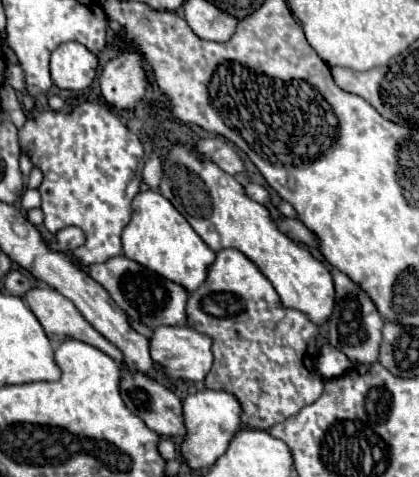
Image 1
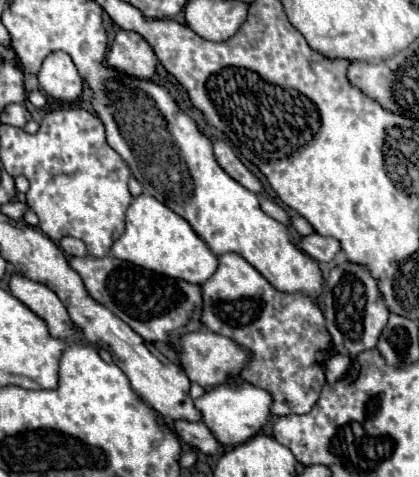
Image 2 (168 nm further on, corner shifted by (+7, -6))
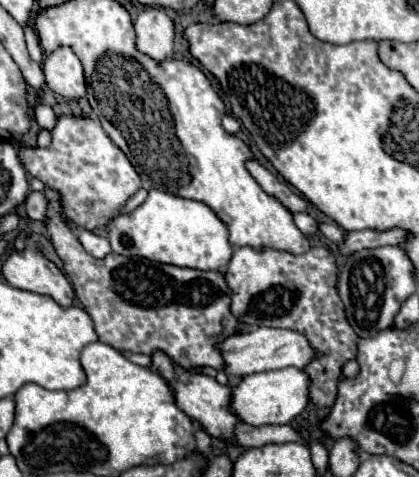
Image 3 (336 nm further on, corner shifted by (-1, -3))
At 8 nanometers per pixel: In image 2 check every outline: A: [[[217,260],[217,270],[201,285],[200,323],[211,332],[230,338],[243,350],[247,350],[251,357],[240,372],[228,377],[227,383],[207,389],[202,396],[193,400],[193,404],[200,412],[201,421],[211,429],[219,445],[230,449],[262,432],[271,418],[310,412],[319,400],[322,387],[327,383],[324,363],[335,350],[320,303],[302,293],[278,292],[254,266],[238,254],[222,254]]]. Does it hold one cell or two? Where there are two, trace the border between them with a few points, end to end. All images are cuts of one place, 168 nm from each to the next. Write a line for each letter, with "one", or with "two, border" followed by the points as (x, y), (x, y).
A: two, border (227, 383), (241, 383), (245, 381), (262, 388), (271, 397), (268, 413), (270, 418)

